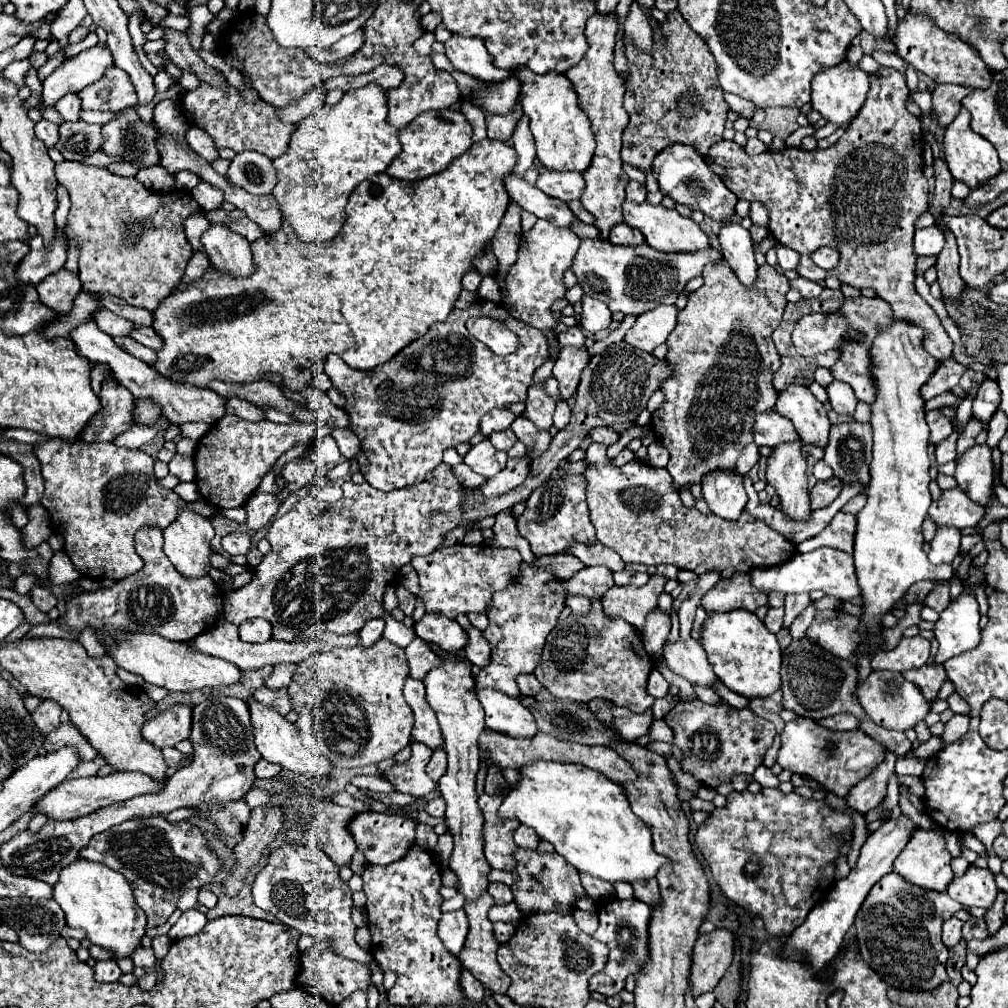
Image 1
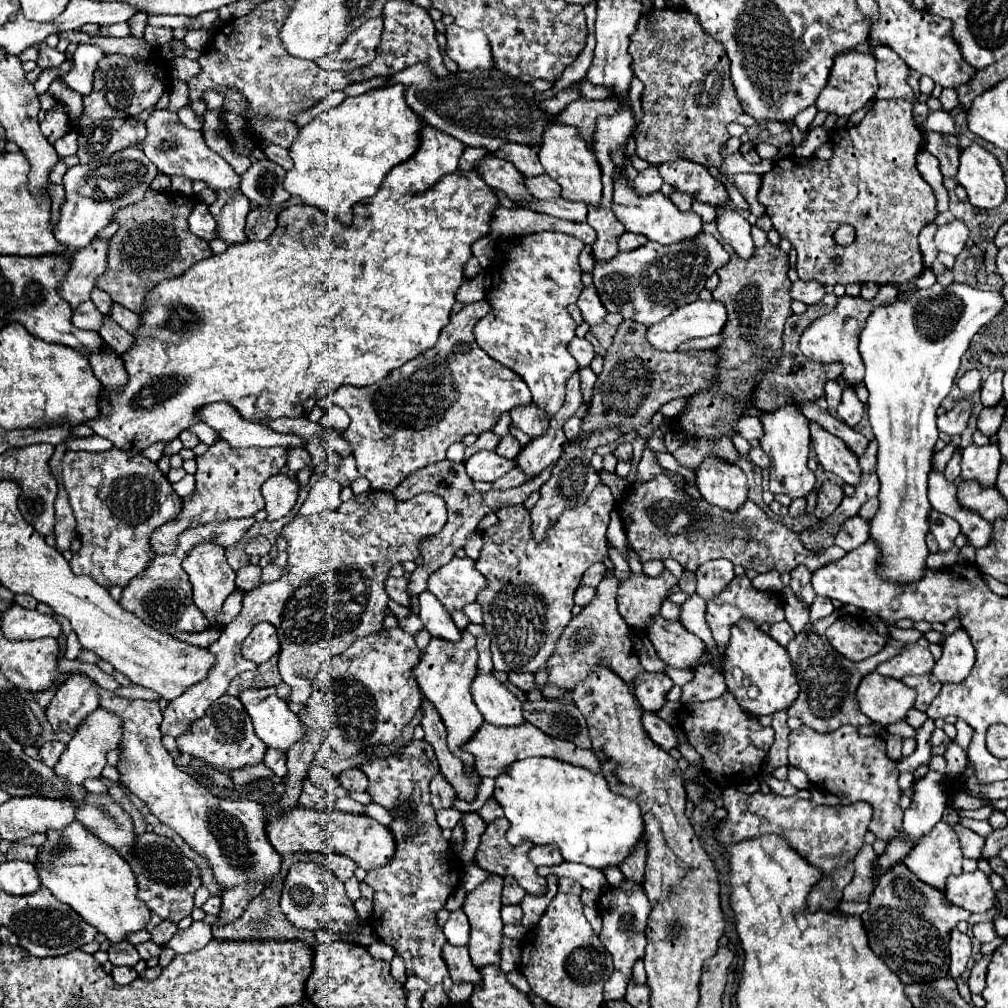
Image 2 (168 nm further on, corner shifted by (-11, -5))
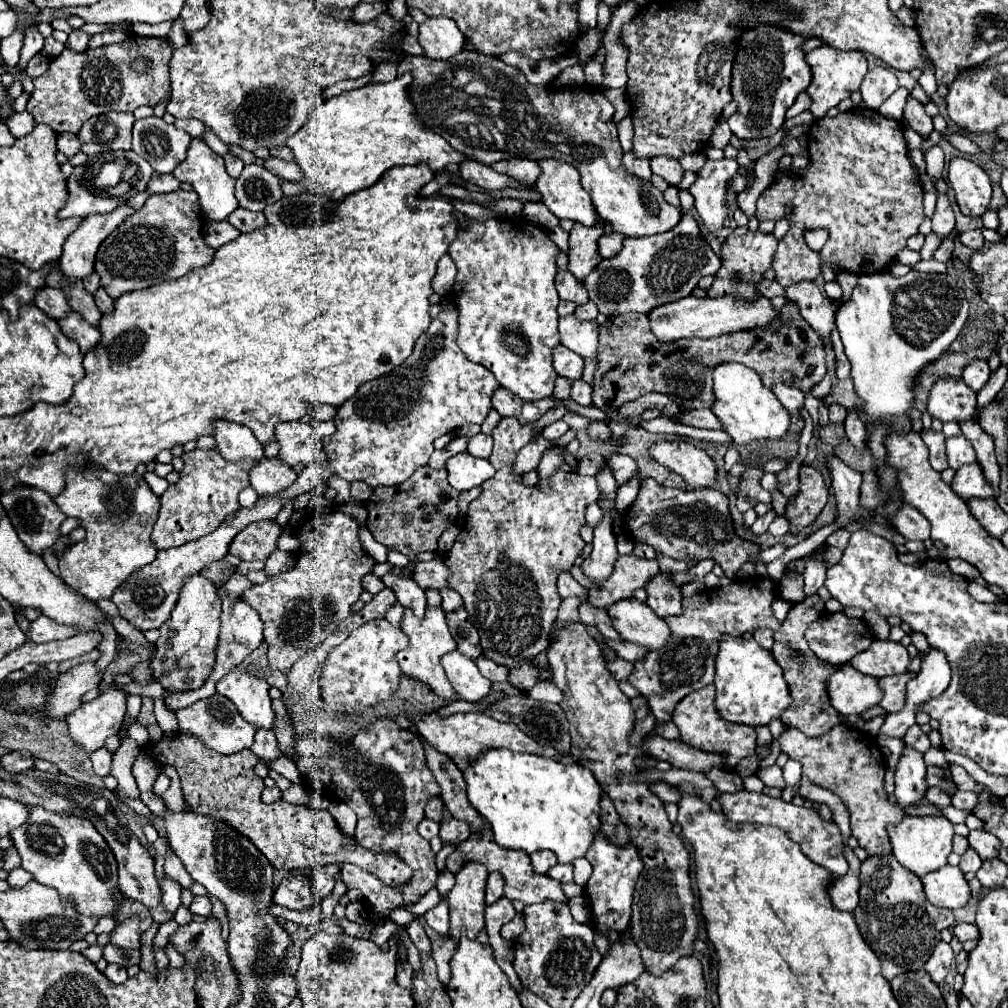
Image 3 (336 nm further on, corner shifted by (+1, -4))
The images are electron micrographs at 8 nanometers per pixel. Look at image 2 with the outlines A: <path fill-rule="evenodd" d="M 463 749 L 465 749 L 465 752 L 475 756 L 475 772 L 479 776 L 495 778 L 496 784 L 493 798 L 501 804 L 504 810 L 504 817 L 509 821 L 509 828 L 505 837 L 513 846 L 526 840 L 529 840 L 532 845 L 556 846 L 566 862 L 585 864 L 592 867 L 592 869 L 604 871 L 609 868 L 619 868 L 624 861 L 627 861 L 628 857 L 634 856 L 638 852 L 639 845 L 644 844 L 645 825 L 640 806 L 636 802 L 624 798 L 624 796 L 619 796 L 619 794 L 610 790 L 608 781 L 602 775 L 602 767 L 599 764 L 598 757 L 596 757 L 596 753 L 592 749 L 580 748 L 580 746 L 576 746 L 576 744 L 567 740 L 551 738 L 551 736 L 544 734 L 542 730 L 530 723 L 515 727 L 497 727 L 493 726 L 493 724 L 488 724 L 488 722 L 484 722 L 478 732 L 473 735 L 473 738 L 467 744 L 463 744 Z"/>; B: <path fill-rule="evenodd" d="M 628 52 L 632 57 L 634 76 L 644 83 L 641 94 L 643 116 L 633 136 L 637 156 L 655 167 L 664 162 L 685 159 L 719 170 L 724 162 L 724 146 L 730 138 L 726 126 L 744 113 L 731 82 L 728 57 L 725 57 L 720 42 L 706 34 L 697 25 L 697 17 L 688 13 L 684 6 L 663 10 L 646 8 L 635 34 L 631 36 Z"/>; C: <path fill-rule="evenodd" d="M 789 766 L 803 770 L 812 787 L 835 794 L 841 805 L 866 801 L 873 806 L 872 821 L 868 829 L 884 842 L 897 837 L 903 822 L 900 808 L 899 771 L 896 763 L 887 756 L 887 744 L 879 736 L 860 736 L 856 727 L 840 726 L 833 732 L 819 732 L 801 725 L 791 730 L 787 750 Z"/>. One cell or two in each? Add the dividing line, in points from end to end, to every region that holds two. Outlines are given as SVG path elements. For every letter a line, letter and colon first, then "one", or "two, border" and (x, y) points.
A: two, border (601, 774), (553, 757), (531, 756), (514, 761), (495, 778)
B: one
C: one

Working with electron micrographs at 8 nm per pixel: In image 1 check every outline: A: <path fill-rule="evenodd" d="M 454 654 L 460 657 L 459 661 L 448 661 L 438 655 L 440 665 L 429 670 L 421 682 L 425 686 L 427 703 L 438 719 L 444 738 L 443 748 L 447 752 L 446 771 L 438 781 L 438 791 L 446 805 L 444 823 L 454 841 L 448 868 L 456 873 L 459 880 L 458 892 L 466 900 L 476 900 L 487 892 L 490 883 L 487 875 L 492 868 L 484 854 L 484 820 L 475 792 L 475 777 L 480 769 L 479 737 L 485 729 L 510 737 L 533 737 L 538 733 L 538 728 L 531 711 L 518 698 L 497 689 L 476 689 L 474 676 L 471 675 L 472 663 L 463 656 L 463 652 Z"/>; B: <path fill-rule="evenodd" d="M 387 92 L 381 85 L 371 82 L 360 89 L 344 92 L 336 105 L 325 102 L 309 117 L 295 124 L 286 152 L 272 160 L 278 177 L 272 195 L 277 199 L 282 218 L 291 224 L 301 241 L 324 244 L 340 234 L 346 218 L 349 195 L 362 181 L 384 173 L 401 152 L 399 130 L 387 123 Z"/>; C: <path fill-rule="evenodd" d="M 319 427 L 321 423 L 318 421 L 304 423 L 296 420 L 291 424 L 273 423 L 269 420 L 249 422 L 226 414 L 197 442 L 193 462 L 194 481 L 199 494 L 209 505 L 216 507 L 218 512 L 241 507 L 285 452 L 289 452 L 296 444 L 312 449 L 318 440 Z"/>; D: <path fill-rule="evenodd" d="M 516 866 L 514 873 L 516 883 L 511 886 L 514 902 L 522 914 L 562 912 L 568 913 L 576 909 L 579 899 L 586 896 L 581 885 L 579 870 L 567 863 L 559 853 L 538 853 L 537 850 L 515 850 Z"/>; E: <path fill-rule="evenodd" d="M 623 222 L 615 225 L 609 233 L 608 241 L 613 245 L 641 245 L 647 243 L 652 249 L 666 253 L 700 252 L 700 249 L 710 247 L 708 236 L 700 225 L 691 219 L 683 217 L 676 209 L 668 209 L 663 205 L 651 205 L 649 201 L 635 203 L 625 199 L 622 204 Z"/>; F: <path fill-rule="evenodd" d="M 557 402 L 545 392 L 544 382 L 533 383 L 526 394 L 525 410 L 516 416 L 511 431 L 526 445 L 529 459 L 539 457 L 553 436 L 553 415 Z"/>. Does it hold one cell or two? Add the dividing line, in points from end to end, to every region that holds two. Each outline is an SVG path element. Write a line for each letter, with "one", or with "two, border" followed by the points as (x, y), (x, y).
A: two, border (476, 689), (476, 699), (483, 712), (486, 728)
B: one
C: one
D: one
E: two, border (623, 222), (636, 228), (642, 234), (645, 242)
F: two, border (522, 414), (538, 428), (551, 431)

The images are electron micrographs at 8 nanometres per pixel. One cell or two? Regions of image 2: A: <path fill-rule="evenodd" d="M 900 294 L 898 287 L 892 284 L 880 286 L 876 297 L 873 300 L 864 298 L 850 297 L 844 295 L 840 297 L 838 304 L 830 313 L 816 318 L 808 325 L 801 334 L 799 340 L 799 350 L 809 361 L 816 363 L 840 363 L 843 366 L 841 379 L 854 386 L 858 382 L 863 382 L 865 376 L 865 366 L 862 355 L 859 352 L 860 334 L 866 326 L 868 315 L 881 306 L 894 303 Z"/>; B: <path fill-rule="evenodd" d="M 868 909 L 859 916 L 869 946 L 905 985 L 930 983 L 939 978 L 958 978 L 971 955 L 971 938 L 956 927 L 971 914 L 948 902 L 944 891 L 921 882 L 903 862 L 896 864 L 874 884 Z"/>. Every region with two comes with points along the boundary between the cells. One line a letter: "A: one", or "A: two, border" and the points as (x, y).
A: one
B: two, border (956, 928), (950, 933), (948, 940), (949, 976)

